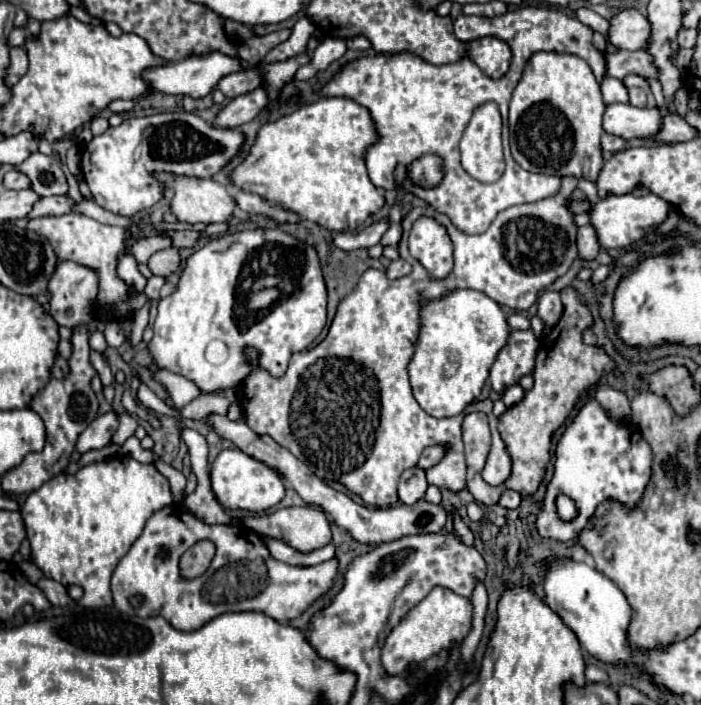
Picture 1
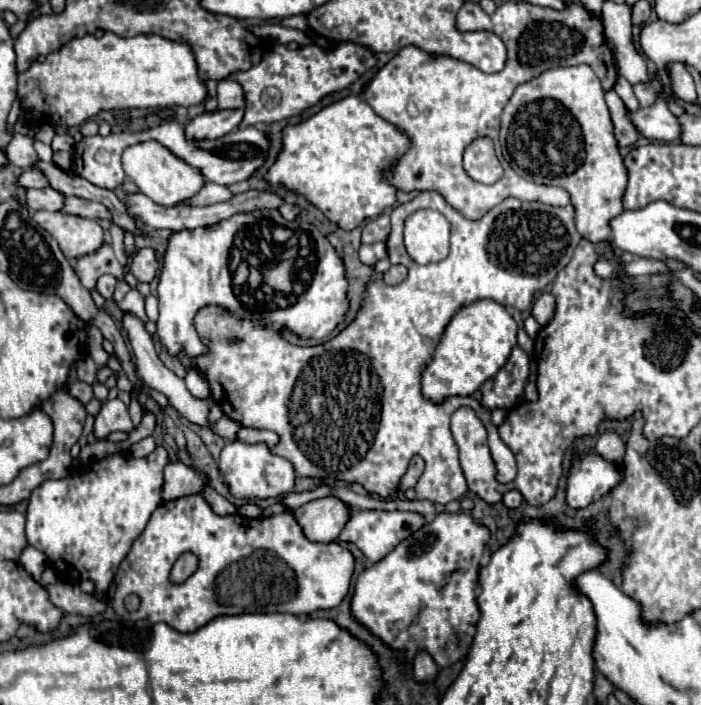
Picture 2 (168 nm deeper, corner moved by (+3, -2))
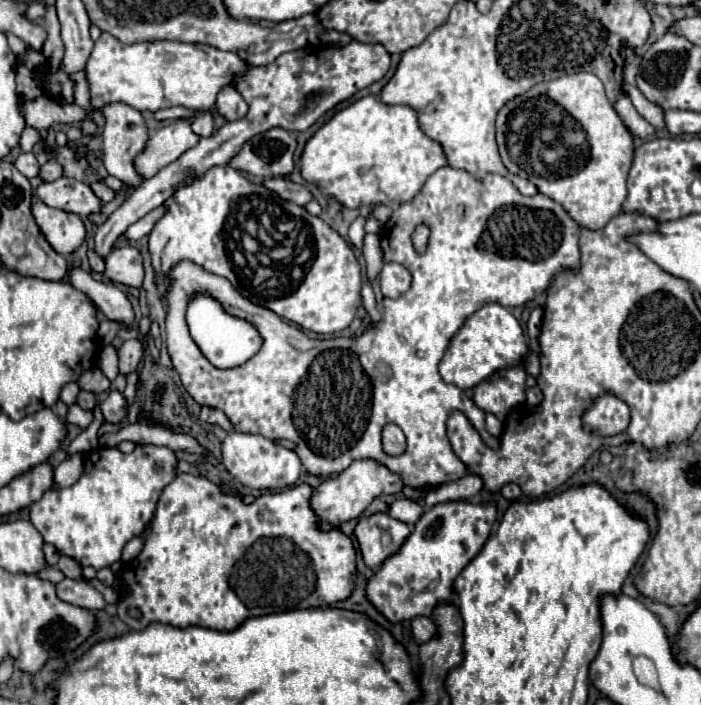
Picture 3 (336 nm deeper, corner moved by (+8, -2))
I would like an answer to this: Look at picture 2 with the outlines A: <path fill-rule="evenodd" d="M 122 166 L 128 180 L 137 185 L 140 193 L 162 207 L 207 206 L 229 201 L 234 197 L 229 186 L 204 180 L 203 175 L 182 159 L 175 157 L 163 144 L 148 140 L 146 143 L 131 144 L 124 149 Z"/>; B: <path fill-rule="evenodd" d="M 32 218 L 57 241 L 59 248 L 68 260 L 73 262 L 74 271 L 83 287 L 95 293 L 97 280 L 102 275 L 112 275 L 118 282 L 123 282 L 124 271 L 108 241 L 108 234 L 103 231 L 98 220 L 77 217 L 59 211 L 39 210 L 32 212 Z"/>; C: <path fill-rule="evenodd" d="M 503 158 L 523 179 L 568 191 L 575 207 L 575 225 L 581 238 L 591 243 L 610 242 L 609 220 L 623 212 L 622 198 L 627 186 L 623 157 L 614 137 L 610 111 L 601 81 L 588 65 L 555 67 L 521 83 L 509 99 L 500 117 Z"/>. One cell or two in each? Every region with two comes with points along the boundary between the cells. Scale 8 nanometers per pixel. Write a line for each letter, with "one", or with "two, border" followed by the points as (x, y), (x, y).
A: two, border (206, 181), (196, 193), (186, 205)
B: two, border (107, 241), (96, 250), (83, 254), (72, 261)
C: one

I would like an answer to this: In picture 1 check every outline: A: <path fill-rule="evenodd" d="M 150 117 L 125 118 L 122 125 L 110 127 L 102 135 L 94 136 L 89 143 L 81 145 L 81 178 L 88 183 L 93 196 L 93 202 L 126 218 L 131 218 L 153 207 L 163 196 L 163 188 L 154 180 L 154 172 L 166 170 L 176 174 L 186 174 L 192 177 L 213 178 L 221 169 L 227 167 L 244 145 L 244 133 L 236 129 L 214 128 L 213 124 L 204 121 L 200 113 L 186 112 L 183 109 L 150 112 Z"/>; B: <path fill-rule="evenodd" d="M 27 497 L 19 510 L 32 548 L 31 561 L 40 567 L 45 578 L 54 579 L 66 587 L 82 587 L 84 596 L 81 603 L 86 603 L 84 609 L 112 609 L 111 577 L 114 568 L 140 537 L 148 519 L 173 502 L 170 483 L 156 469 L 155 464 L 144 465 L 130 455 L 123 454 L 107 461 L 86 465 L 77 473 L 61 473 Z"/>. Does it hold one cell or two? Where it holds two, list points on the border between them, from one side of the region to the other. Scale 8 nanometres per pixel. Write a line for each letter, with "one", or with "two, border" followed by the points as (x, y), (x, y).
A: one
B: one

